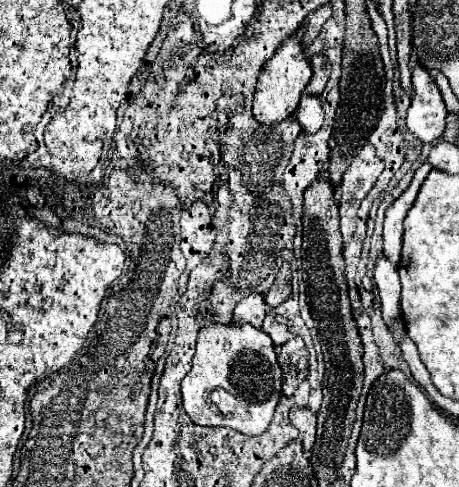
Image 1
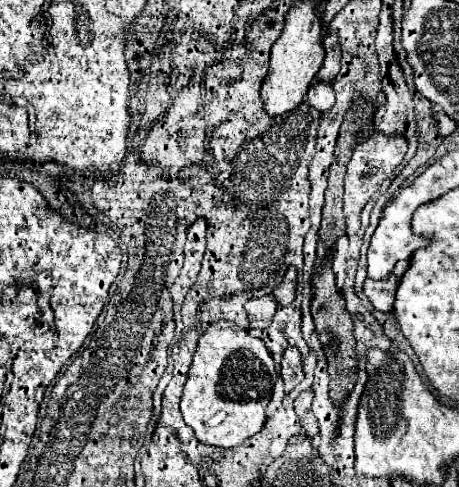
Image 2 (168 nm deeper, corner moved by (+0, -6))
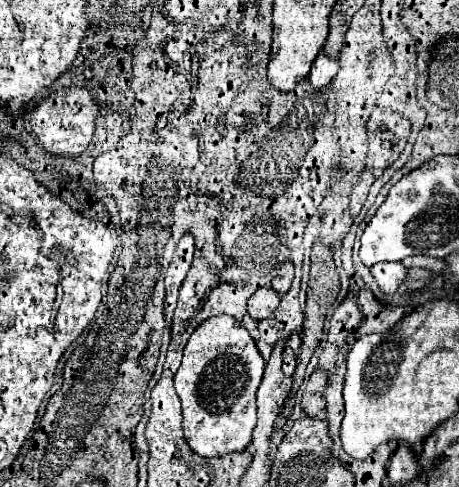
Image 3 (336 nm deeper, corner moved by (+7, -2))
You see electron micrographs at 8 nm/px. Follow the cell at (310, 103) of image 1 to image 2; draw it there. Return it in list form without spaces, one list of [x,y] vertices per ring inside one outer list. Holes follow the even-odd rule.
[[[314,82],[308,90],[308,96],[306,96],[306,102],[310,108],[318,110],[318,112],[326,112],[334,106],[334,92],[332,92],[332,86],[326,84],[326,82]]]

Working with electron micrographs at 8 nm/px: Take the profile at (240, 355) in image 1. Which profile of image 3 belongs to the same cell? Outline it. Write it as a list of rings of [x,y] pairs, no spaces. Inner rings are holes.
[[[211,316],[191,334],[183,362],[175,374],[175,392],[183,404],[183,432],[189,448],[203,458],[219,458],[231,452],[241,452],[251,444],[251,432],[257,422],[255,392],[263,378],[265,360],[261,358],[255,340],[233,316]]]

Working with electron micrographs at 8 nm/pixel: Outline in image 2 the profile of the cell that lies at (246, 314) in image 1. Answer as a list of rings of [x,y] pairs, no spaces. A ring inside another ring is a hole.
[[[262,296],[262,298],[254,298],[248,300],[244,304],[246,312],[248,312],[248,324],[250,328],[268,328],[272,322],[272,316],[276,312],[276,300],[272,296]]]

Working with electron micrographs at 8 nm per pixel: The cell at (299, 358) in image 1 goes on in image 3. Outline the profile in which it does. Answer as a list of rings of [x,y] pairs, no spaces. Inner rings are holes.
[[[287,346],[285,352],[283,352],[283,374],[285,374],[285,376],[293,376],[295,364],[297,364],[297,356],[295,356],[295,352]]]

